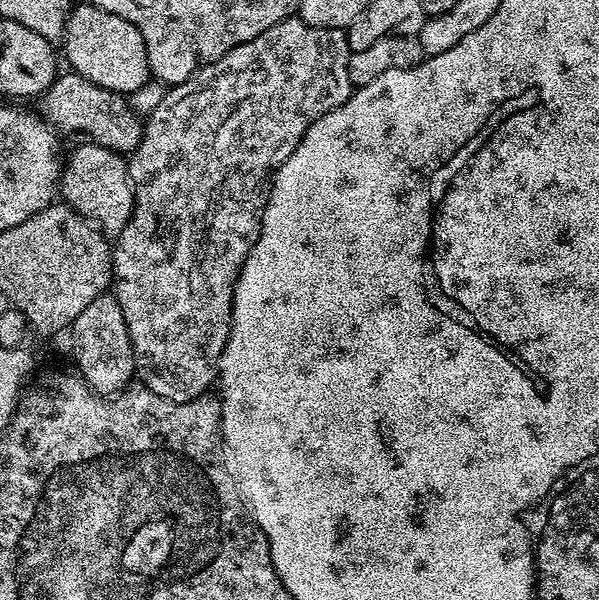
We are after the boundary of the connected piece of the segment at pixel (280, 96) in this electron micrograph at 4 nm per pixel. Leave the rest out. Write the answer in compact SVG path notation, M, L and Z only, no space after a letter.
M299 17L284 19L278 25L266 29L254 41L246 41L230 53L226 53L218 61L201 67L192 78L185 83L175 84L165 90L162 102L146 117L140 133L140 144L130 152L128 159L128 176L132 182L132 216L122 233L115 236L112 247L112 278L114 280L114 294L118 305L122 309L122 317L126 321L126 329L132 342L132 350L141 360L153 363L164 371L169 371L180 383L188 386L188 395L195 397L203 395L218 379L218 364L220 354L228 340L230 325L232 324L232 290L236 287L236 279L240 276L240 266L252 251L256 238L260 235L260 215L256 194L269 182L270 176L277 167L283 165L286 157L294 153L298 141L306 133L306 129L318 117L330 113L338 105L345 103L354 90L350 81L348 68L348 36L339 27L315 27L306 25Z

